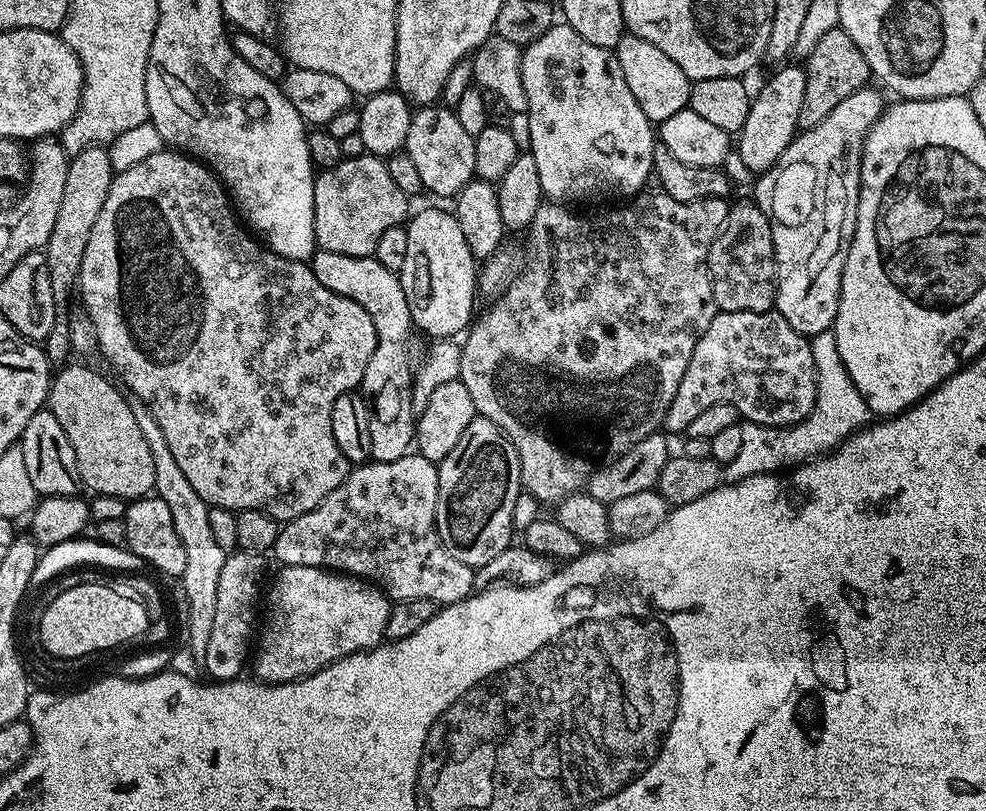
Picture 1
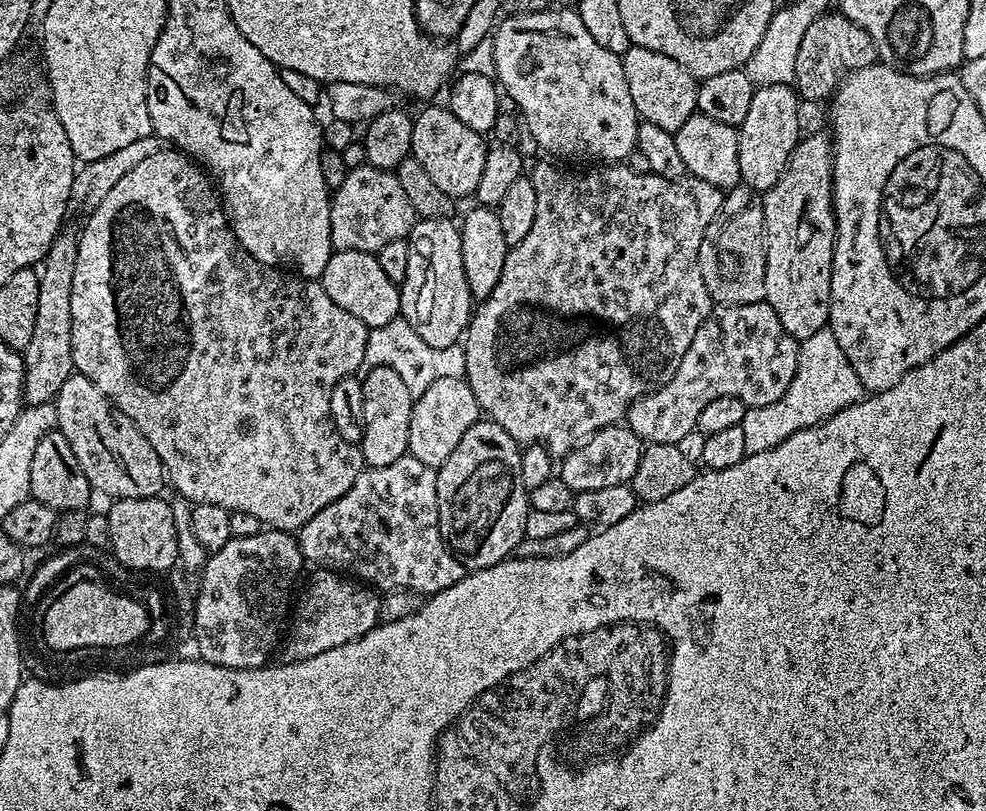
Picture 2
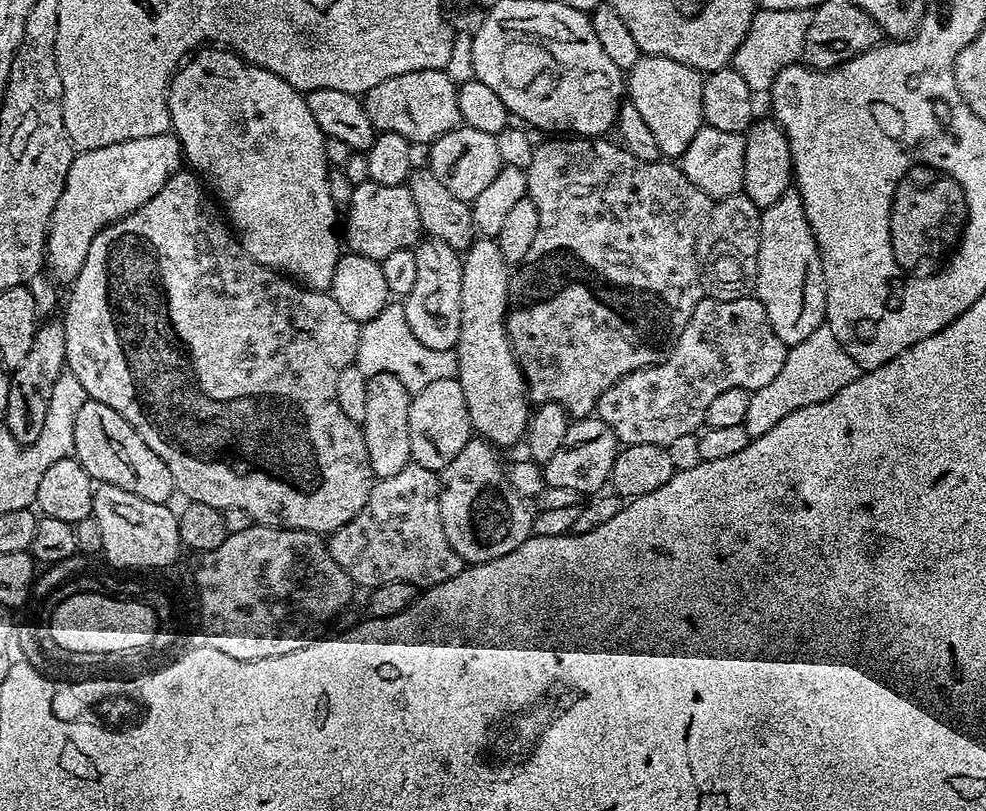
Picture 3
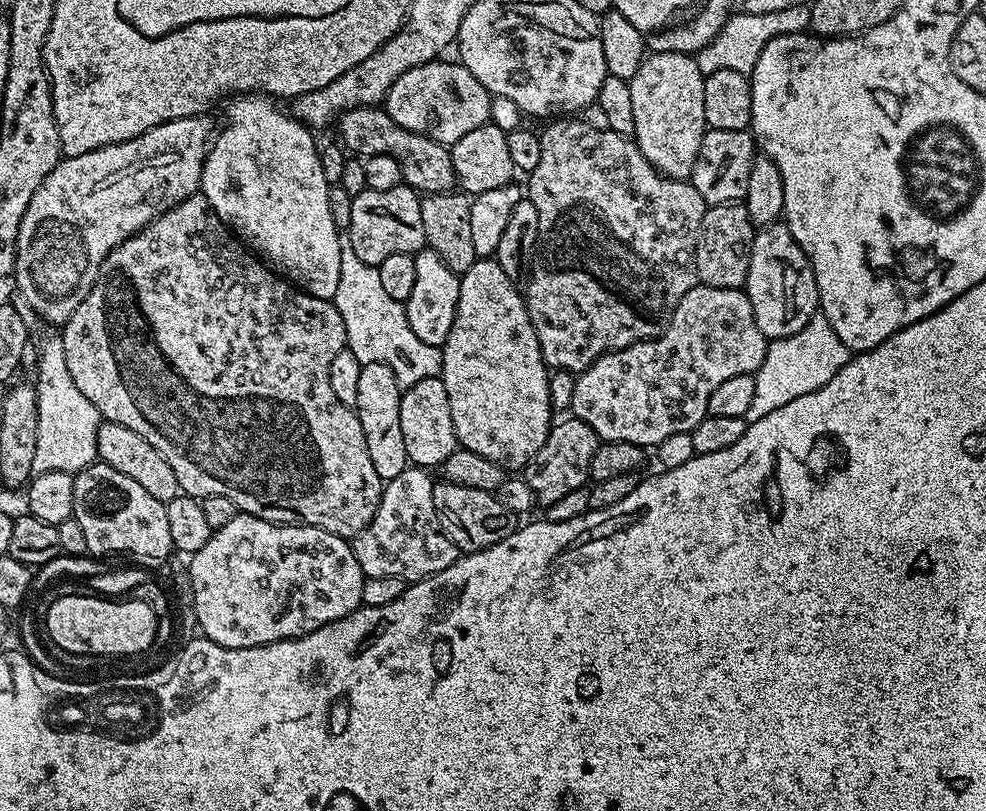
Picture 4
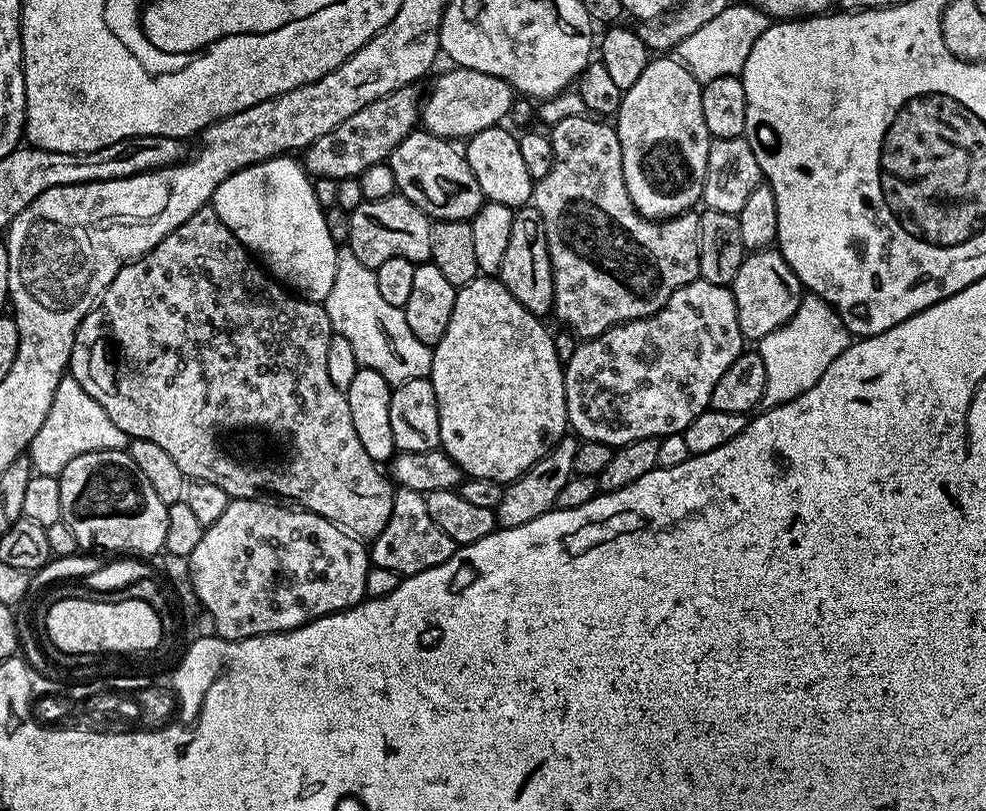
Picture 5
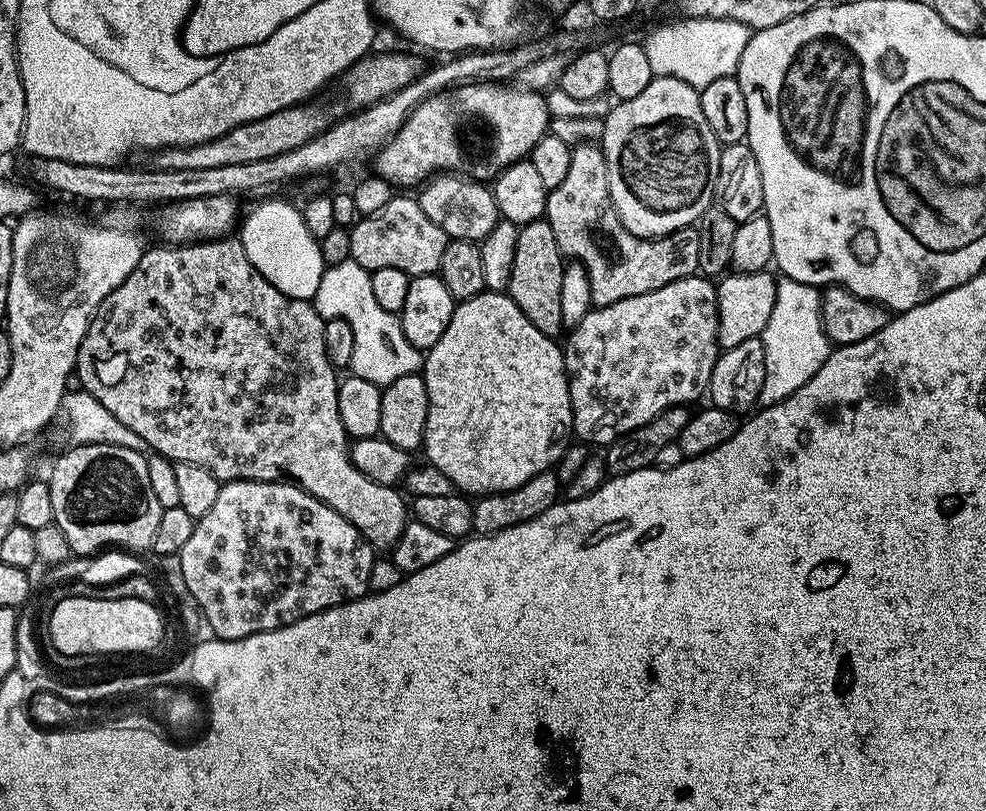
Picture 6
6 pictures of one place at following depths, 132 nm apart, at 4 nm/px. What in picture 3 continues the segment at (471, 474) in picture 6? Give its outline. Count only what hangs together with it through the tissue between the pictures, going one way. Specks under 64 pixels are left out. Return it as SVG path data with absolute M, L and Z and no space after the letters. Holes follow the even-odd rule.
M477 238L463 253L462 322L458 330L456 376L466 398L472 431L493 446L518 445L525 439L530 417L530 401L519 368L508 341L508 282L510 266L502 258L495 239Z

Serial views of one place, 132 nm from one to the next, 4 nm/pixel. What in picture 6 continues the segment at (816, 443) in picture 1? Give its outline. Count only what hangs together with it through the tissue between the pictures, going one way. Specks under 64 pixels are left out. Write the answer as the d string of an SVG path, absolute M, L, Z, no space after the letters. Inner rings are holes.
M777 279L774 310L764 333L759 336L766 350L766 378L762 378L762 390L756 399L760 408L783 404L790 394L802 390L802 386L822 370L826 358L834 351L834 345L822 326L821 295L817 285Z

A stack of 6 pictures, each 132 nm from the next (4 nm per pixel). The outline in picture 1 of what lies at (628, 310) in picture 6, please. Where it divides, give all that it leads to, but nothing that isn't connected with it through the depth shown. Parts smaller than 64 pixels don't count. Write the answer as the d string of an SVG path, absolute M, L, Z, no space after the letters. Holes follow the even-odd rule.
M773 310L771 312L722 312L706 326L706 334L694 346L694 354L690 354L690 362L686 366L686 374L682 374L682 382L678 382L678 394L674 394L674 402L670 402L670 410L664 415L663 431L687 433L690 422L702 414L702 410L715 404L734 406L737 417L749 424L761 424L771 428L791 428L802 422L814 410L816 405L816 359L812 353L809 337L801 336L786 318Z

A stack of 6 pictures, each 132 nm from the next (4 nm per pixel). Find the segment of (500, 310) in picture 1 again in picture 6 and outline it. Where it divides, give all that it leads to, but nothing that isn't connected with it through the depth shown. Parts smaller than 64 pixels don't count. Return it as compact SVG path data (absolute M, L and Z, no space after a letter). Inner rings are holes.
M587 142L575 145L571 151L572 157L566 178L563 178L555 189L549 191L546 219L554 230L554 238L558 242L561 253L569 261L576 261L585 268L589 276L590 294L595 307L610 306L622 298L634 298L638 294L650 294L670 282L678 282L687 276L697 275L700 266L698 262L699 227L680 228L668 236L655 238L630 234L630 230L622 226L612 205L610 178L606 170L603 147L596 142Z

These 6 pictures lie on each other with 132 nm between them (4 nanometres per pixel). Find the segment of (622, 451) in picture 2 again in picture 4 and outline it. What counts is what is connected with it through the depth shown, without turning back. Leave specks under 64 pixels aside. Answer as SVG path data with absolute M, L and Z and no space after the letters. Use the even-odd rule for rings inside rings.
M575 418L568 420L557 419L551 430L548 431L546 442L530 458L530 462L522 469L522 478L530 486L530 490L536 495L536 503L540 506L547 506L558 502L570 490L578 490L585 487L590 480L590 462L594 462L594 454L602 442L586 422Z

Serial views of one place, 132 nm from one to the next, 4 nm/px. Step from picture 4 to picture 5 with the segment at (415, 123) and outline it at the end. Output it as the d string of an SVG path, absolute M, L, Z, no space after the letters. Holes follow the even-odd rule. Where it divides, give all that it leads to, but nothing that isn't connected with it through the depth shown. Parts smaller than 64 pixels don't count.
M449 67L449 72L444 72L432 84L432 89L426 92L422 100L422 124L427 131L436 136L445 138L467 138L478 134L487 128L497 127L500 120L509 115L512 110L512 101L514 99L514 89L508 85L502 78L494 78L494 74L482 74L478 70L469 68Z

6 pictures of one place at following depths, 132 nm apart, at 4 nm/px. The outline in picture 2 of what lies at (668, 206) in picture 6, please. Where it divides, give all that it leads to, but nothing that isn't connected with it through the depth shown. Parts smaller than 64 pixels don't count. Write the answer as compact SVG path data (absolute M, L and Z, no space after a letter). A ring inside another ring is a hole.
M633 46L624 53L622 59L626 86L630 86L630 98L634 98L636 115L640 120L654 122L654 126L662 126L662 130L675 134L682 122L697 115L697 77L674 62L674 58L666 58L666 54L658 54L658 50Z

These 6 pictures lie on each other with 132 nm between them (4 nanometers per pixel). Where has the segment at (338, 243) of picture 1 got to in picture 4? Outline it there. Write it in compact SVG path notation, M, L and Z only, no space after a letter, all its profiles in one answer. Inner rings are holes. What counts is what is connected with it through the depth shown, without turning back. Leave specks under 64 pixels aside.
M401 182L394 190L365 190L352 198L346 239L367 264L380 265L390 254L415 254L425 247L422 230L421 193Z

